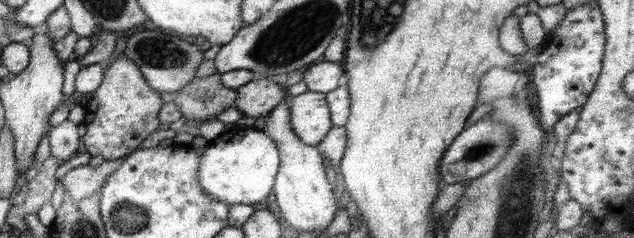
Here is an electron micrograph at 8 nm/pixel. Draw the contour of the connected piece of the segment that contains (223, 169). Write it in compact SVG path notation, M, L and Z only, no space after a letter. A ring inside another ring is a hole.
M252 127L224 132L200 151L198 182L204 192L224 204L258 204L273 191L280 157L276 144Z

